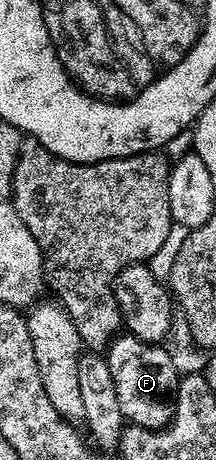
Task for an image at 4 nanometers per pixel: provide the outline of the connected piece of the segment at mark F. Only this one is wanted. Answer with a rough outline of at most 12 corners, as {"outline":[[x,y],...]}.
{"outline":[[127,332],[106,347],[133,426],[172,420],[182,374],[171,352]]}

